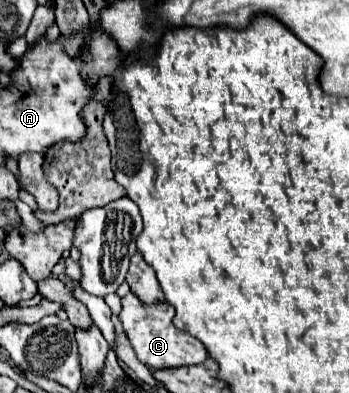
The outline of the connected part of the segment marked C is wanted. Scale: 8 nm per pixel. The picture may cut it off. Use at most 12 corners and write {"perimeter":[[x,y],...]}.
{"perimeter":[[122,298],[120,322],[150,370],[202,364],[206,348],[174,308]]}

